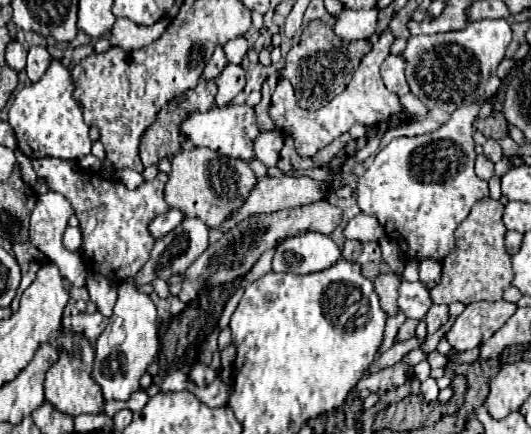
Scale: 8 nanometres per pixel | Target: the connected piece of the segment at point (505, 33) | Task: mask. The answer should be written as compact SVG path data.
M477 20L457 32L411 36L403 52L407 60L405 74L409 88L429 110L439 108L443 112L453 112L461 104L473 104L505 58L509 42L511 26L507 20Z

